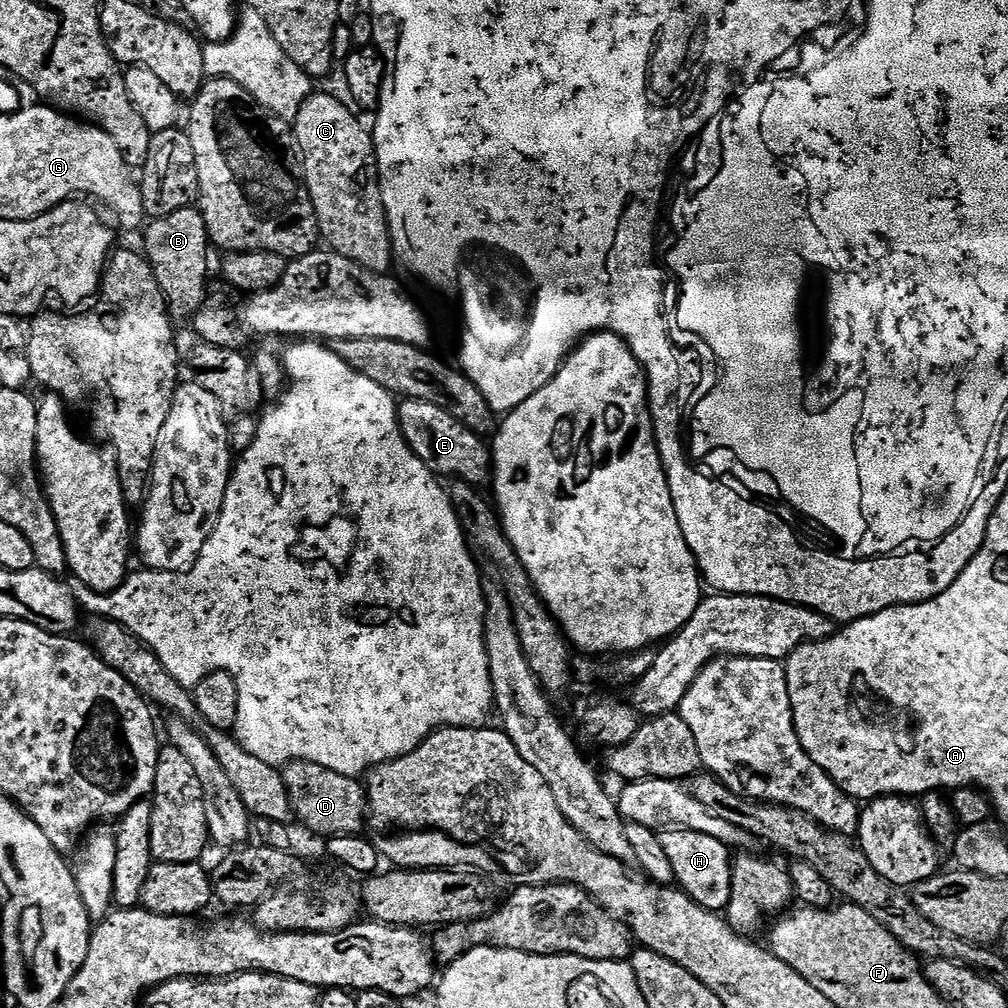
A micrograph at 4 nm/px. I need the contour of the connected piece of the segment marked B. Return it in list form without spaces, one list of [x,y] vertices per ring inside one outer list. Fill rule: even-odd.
[[[193,206],[174,210],[174,214],[169,216],[157,216],[147,225],[148,233],[144,236],[143,255],[154,270],[154,278],[164,295],[164,301],[168,304],[171,315],[177,321],[195,317],[196,313],[203,307],[206,297],[204,297],[204,286],[208,282],[208,248],[210,241],[204,215],[200,213],[199,207]]]

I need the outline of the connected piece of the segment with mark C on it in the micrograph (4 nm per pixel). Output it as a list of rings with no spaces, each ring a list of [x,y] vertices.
[[[320,90],[313,91],[302,102],[294,121],[294,144],[300,147],[300,160],[304,163],[302,183],[308,189],[308,196],[316,211],[320,236],[328,239],[327,247],[372,272],[387,273],[390,269],[388,267],[394,264],[394,253],[390,243],[388,220],[384,217],[384,204],[380,200],[376,149],[372,146],[371,131],[360,125],[359,118],[355,116],[357,113],[345,104],[338,97],[327,96]]]

